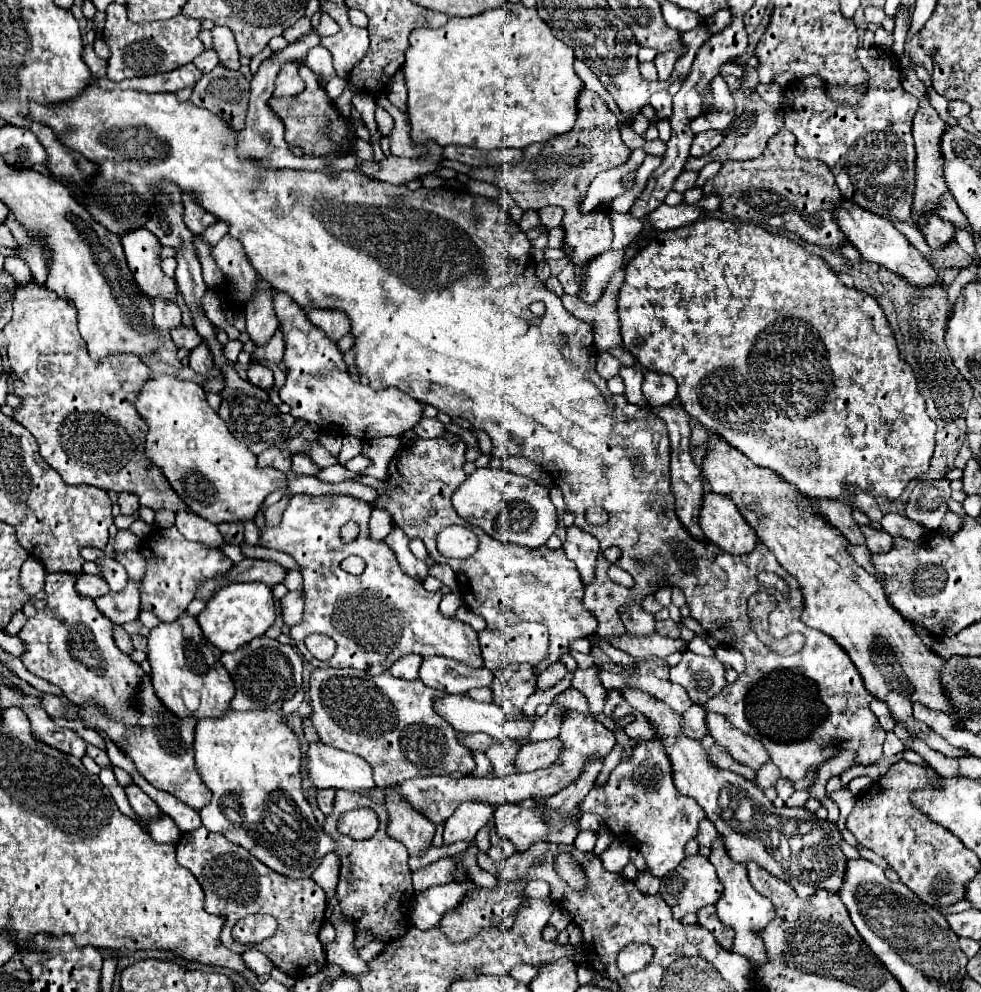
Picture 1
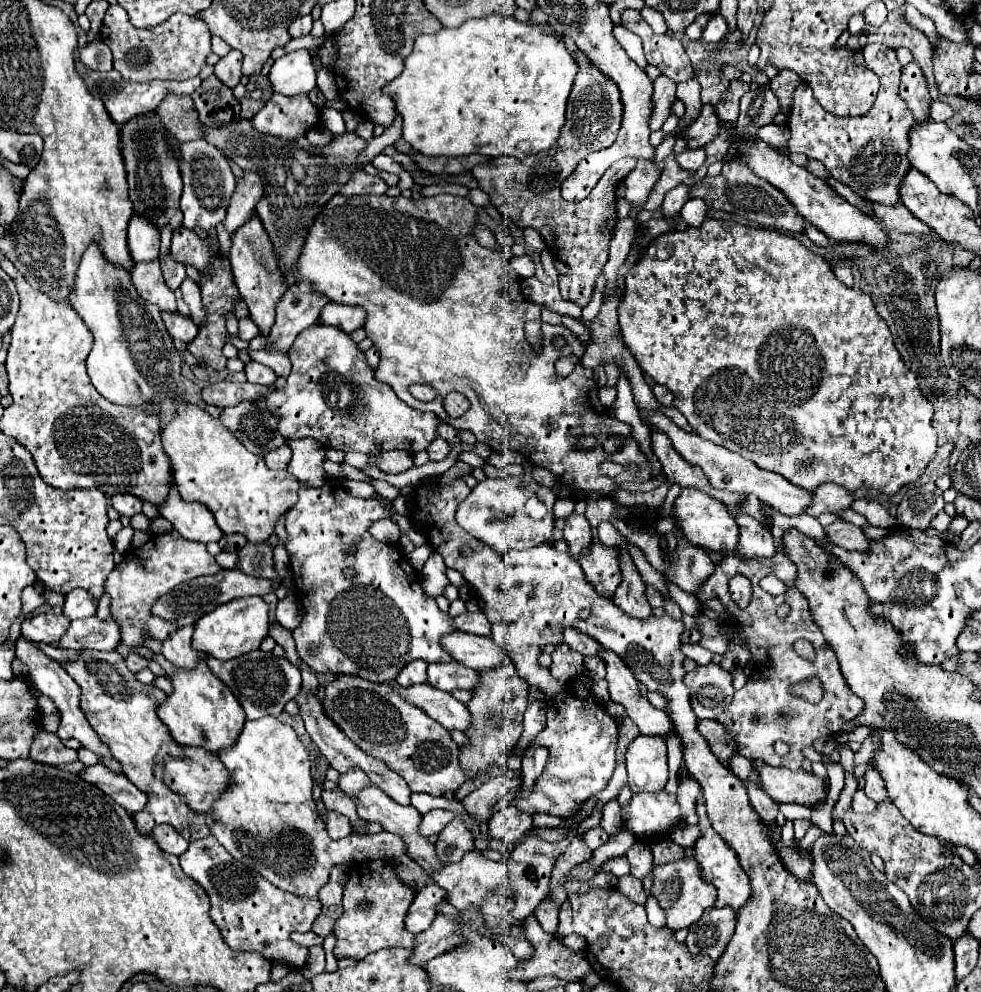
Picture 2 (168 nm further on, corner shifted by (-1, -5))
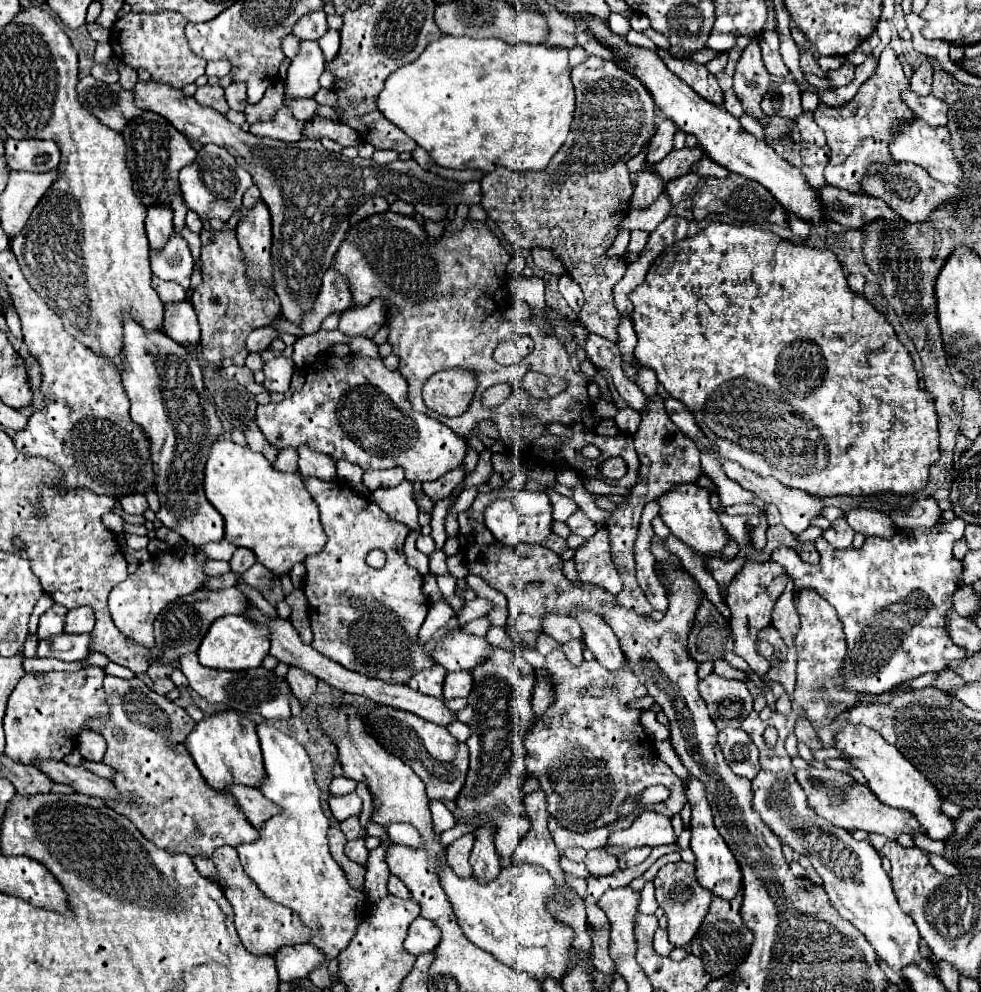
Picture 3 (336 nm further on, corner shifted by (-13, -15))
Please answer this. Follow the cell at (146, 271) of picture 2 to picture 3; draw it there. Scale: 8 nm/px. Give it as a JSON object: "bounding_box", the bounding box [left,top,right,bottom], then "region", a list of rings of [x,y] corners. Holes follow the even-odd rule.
{"bounding_box":[152,277,186,303],"region":[[[152,277],[152,287],[156,289],[156,293],[160,295],[162,303],[178,303],[178,301],[184,301],[186,299],[186,291],[184,287],[180,287],[178,283],[174,281],[162,281],[158,277]]]}

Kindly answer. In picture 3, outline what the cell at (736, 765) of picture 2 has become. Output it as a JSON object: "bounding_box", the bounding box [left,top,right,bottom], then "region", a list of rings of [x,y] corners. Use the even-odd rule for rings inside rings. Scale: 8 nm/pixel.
{"bounding_box":[752,771,936,975],"region":[[[760,771],[752,781],[752,791],[752,807],[760,819],[778,835],[782,843],[810,859],[816,873],[824,879],[830,903],[870,941],[878,957],[882,957],[898,975],[902,975],[900,969],[910,963],[916,963],[922,967],[922,971],[936,975],[934,965],[920,955],[920,935],[914,919],[898,907],[890,879],[876,849],[868,841],[856,841],[852,833],[834,827],[832,823],[826,823],[826,819],[814,815],[814,811],[808,807],[800,783],[796,781],[794,771]]]}

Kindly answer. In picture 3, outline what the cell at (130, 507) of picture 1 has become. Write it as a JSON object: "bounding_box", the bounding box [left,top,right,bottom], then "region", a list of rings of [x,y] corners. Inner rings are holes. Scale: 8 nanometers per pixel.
{"bounding_box":[120,495,148,515],"region":[[[126,495],[120,499],[120,505],[126,513],[132,513],[132,515],[142,515],[148,509],[148,501],[144,495]]]}

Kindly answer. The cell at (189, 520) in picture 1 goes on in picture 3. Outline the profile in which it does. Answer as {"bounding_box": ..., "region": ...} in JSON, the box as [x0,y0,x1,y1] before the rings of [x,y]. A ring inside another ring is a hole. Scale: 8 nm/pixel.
{"bounding_box":[122,319,224,547],"region":[[[132,319],[124,321],[122,385],[130,399],[130,417],[146,433],[156,475],[160,511],[156,517],[188,543],[200,547],[224,539],[224,519],[202,491],[206,455],[224,427],[204,393],[202,369],[190,353],[162,331],[144,331]]]}

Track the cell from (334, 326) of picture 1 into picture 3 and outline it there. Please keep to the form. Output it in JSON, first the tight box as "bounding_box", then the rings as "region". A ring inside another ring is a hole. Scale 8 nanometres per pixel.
{"bounding_box":[338,299,386,339],"region":[[[372,299],[364,307],[346,309],[340,317],[338,329],[350,337],[362,335],[372,339],[374,333],[384,325],[384,321],[386,321],[386,301]]]}

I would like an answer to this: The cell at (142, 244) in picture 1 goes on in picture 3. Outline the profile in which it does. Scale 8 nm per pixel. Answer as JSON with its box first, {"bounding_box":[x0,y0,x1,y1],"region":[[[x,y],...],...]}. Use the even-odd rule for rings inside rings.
{"bounding_box":[146,207,174,249],"region":[[[150,207],[146,209],[146,233],[152,249],[162,249],[168,237],[174,233],[172,209],[170,207]]]}

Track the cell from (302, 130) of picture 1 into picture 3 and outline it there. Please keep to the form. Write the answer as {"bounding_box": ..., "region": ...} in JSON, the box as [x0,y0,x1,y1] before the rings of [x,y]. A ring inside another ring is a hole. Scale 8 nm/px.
{"bounding_box":[250,107,304,143],"region":[[[282,107],[276,111],[276,115],[270,121],[258,121],[250,125],[250,133],[258,137],[270,137],[286,143],[296,143],[302,139],[302,127],[304,121],[296,121],[290,113],[290,109]]]}

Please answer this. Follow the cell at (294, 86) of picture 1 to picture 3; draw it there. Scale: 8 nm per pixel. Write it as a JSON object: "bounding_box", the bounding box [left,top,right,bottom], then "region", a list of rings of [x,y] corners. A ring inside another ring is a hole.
{"bounding_box":[288,41,324,97],"region":[[[300,41],[300,51],[288,67],[288,89],[290,97],[312,97],[320,85],[318,79],[324,71],[324,53],[318,41]]]}

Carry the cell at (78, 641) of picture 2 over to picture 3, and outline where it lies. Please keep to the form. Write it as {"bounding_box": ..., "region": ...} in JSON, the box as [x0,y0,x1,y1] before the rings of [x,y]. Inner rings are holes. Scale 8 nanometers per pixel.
{"bounding_box":[38,635,90,661],"region":[[[56,635],[54,639],[40,639],[38,657],[56,657],[62,661],[84,661],[88,657],[90,635]]]}

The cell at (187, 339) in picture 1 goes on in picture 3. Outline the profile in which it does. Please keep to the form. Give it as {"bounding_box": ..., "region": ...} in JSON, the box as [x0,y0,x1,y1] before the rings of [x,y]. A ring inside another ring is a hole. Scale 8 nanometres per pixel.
{"bounding_box":[164,301,200,345],"region":[[[190,301],[166,307],[164,331],[176,343],[192,343],[192,345],[200,343],[200,325]]]}

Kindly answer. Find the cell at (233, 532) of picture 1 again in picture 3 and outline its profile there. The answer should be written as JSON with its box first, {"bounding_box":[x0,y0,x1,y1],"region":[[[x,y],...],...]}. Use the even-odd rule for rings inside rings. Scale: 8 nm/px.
{"bounding_box":[230,547,256,575],"region":[[[240,547],[240,549],[236,549],[234,557],[230,559],[230,569],[240,575],[240,573],[248,571],[254,563],[256,563],[256,555],[250,549],[242,549]]]}

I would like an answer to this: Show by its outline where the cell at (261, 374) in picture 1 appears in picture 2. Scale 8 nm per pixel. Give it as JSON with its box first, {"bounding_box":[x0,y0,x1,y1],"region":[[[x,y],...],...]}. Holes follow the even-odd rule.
{"bounding_box":[244,361,276,387],"region":[[[250,361],[244,371],[246,371],[246,377],[248,377],[250,383],[258,383],[258,385],[268,385],[270,387],[276,381],[276,373],[270,367],[260,365],[256,361]]]}

